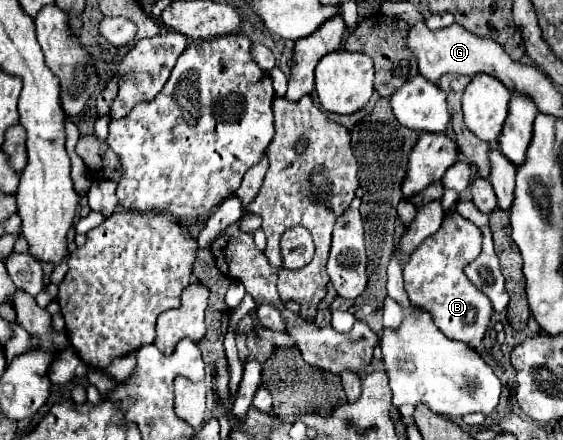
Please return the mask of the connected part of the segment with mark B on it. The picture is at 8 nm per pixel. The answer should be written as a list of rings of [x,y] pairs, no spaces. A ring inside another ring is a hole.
[[[446,214],[440,230],[428,236],[422,246],[408,258],[404,266],[404,290],[410,302],[432,314],[434,324],[452,340],[466,342],[472,348],[478,348],[490,326],[494,314],[492,304],[464,274],[464,266],[482,250],[480,228],[460,214]]]

